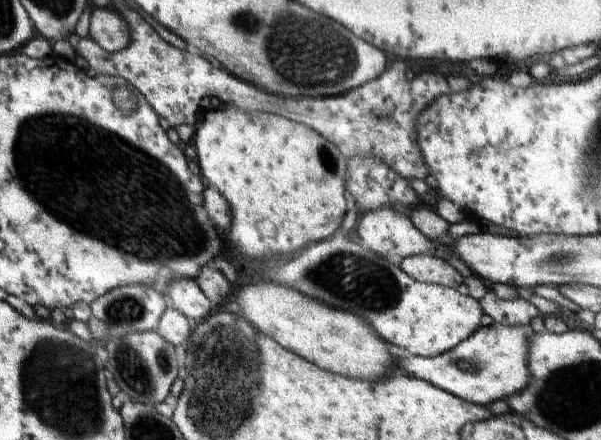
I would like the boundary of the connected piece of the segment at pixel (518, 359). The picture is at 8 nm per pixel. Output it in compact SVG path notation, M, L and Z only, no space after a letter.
M494 323L490 326L481 325L466 341L436 357L417 356L398 347L392 353L399 371L427 381L464 401L485 406L500 399L505 400L528 387L532 379L528 371L528 337L532 333L534 329L530 324L514 327Z

